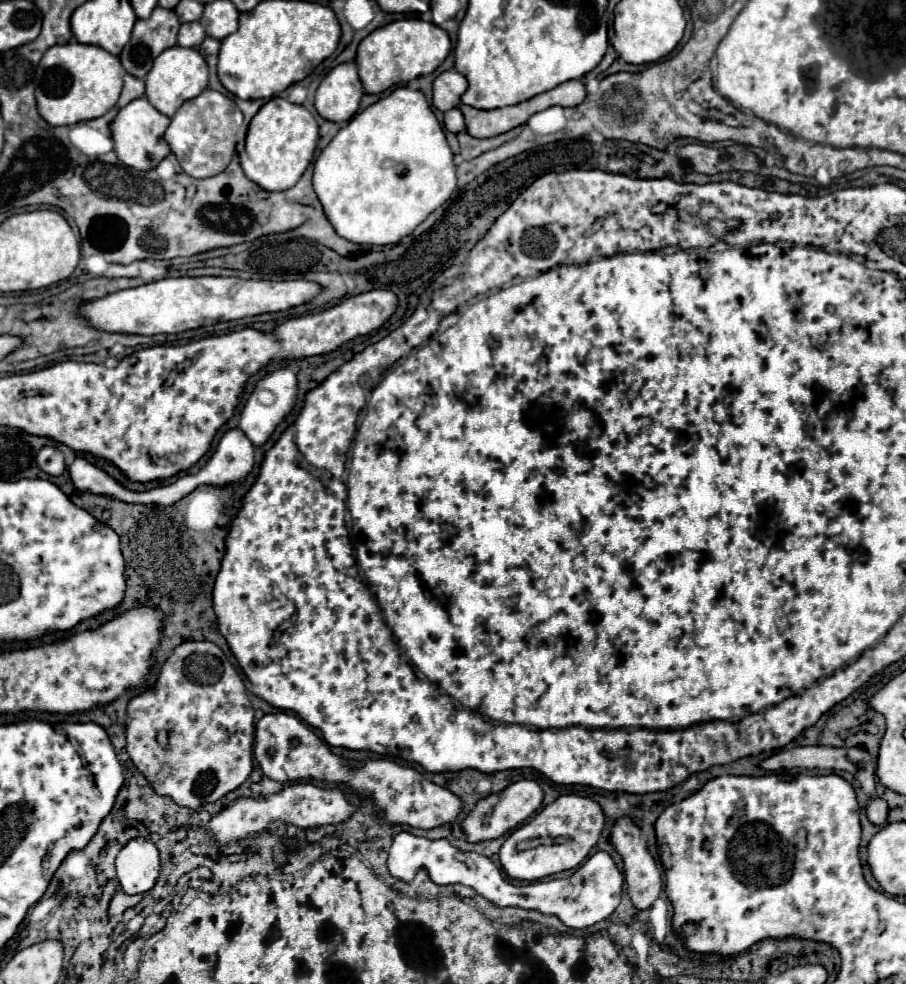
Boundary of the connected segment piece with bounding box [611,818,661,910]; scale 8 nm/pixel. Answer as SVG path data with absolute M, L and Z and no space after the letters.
M619 818L613 828L611 842L623 858L623 872L625 872L625 882L627 882L627 892L629 892L631 902L635 904L637 910L649 908L661 892L661 870L657 868L653 858L647 858L649 852L645 848L645 840L641 836L641 830L629 818Z

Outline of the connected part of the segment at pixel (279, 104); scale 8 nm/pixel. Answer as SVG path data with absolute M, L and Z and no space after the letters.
M271 98L253 116L245 139L245 156L240 164L247 178L263 190L289 190L307 170L319 140L319 126L303 106L291 104L285 98Z

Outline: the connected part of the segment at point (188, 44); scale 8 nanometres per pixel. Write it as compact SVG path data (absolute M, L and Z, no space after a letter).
M187 22L187 24L181 24L181 30L179 30L179 46L183 48L199 48L201 42L205 40L205 30L199 22Z

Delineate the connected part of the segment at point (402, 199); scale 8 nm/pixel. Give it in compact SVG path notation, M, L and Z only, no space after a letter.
M407 86L395 88L389 96L353 116L327 144L313 166L313 188L327 220L341 238L355 244L397 244L437 210L453 194L455 186L453 152L445 140L445 132L423 92Z

